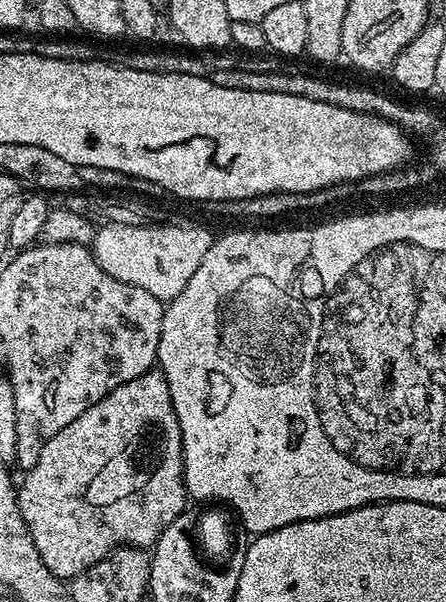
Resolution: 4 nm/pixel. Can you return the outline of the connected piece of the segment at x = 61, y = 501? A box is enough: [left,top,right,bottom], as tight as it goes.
[17,369,187,581]

